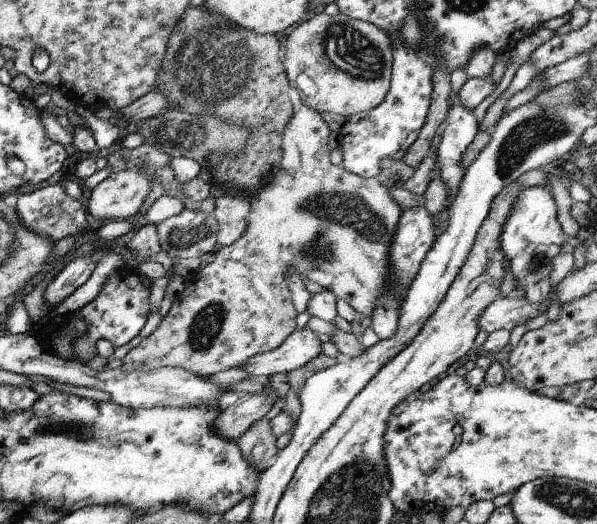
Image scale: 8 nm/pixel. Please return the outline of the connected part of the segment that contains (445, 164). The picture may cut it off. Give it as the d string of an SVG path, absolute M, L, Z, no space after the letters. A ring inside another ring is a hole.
M457 92L453 94L453 104L449 105L445 114L445 128L441 133L441 138L439 140L439 146L436 148L436 158L434 165L439 168L439 178L441 182L445 184L447 188L447 205L439 212L431 217L433 220L433 230L435 230L435 239L437 236L447 228L447 206L453 202L455 194L457 194L457 184L461 176L463 176L464 169L459 166L461 162L461 154L465 151L465 148L469 146L471 140L478 134L478 126L475 116L473 115L473 110L467 110L459 100L457 100Z

